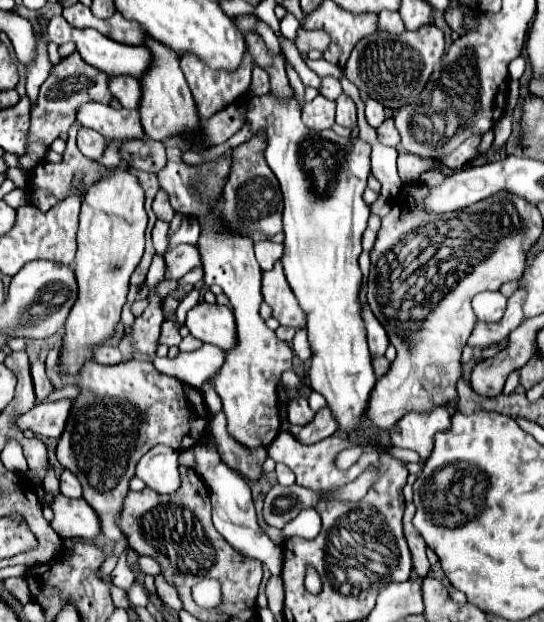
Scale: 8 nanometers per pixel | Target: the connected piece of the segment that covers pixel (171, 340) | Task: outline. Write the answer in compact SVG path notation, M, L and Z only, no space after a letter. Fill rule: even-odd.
M164 321L164 323L162 323L162 335L160 335L160 343L164 343L164 345L172 347L172 345L180 345L180 341L182 341L182 337L178 335L176 325L174 325L172 321Z

